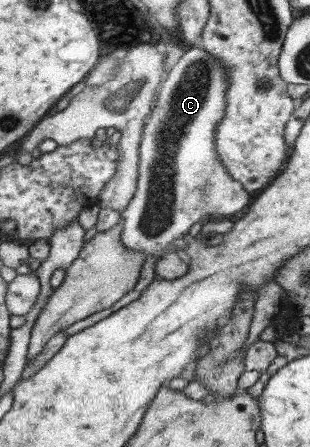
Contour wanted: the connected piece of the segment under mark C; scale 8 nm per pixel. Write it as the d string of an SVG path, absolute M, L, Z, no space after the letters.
M189 48L165 76L156 92L154 110L151 110L141 132L136 193L121 211L120 238L126 248L145 252L146 258L155 256L174 240L186 236L196 222L207 221L210 216L238 216L250 204L250 194L240 182L230 178L216 152L216 127L226 113L226 89L226 69L202 48Z

